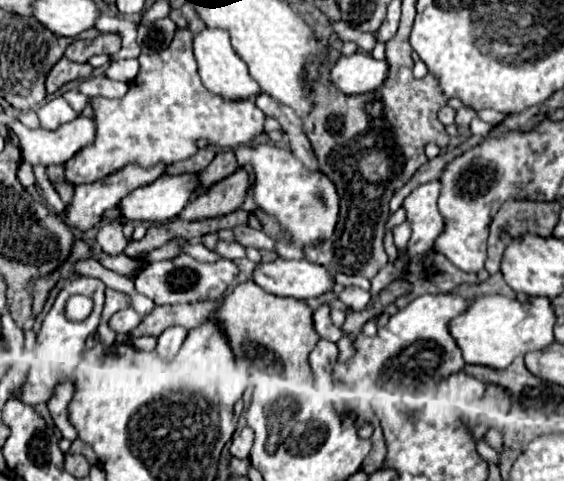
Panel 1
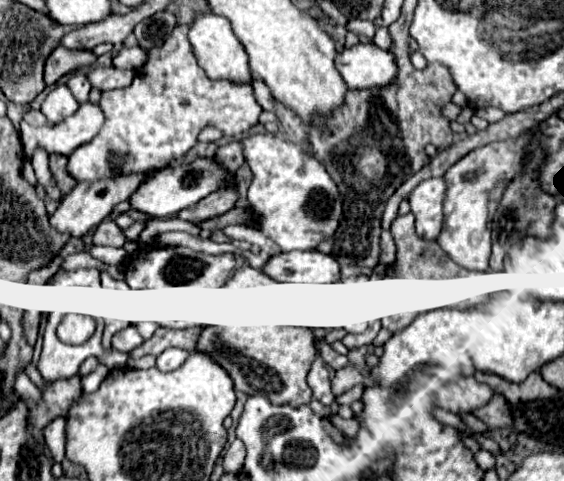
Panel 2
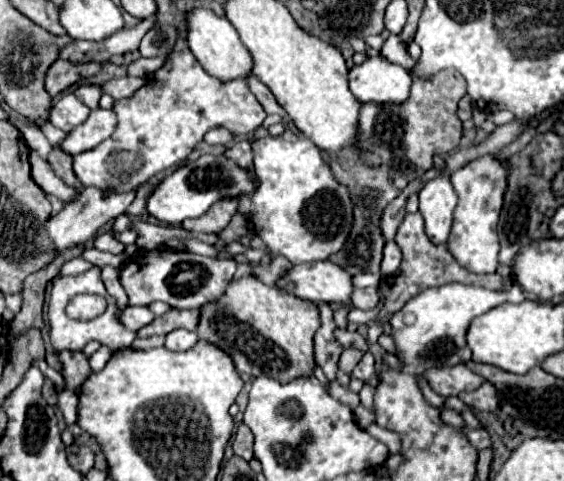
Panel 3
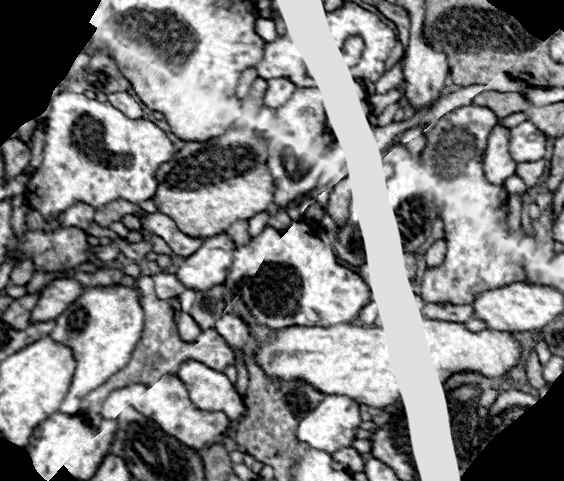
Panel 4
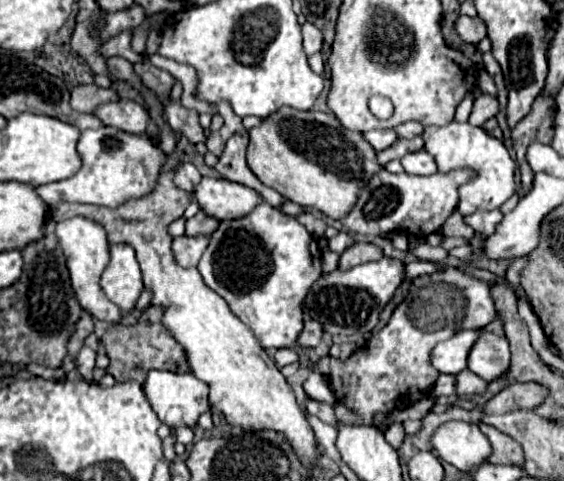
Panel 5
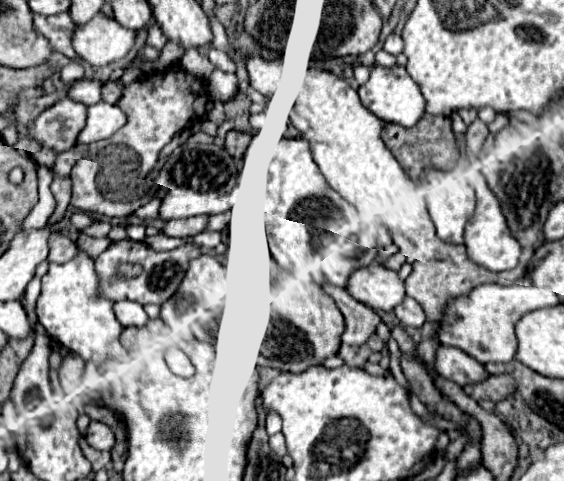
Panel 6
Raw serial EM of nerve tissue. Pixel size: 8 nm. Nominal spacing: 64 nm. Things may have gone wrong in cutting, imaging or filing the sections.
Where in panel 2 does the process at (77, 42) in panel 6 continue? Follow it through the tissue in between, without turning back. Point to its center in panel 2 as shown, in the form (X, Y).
(74, 4)

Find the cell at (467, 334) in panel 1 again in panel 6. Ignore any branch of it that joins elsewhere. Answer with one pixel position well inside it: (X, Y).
(558, 342)

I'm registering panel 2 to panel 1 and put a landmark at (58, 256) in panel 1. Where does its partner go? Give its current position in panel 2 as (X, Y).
(58, 253)

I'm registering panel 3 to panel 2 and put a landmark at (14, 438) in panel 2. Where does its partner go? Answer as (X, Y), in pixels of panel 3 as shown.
(21, 409)

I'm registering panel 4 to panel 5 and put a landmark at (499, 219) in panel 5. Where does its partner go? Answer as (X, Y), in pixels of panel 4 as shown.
(406, 61)

